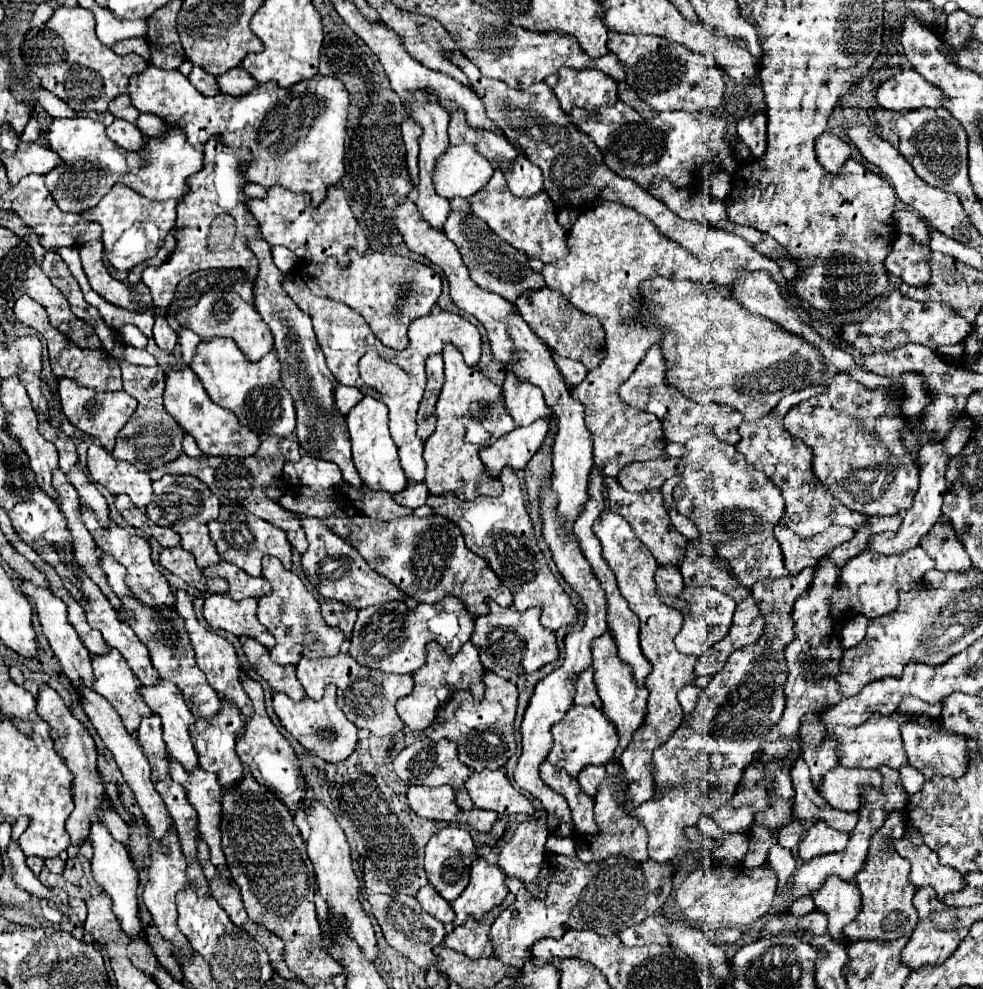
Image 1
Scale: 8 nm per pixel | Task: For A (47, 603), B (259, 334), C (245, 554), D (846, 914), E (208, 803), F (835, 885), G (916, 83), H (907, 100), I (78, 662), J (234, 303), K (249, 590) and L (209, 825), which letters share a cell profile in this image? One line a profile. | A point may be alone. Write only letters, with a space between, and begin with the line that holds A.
A I
B J
C
D F
E L
G H
K

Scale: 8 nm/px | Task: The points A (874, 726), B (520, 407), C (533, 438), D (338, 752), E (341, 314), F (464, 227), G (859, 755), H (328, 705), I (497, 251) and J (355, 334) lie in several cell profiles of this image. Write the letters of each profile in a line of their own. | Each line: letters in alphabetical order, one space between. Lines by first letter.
A G
B
C
D H
E J
F I

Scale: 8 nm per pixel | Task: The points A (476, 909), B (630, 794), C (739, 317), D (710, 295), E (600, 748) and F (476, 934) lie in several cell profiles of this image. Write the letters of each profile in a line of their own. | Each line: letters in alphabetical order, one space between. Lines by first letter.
A
B
C D
E
F

